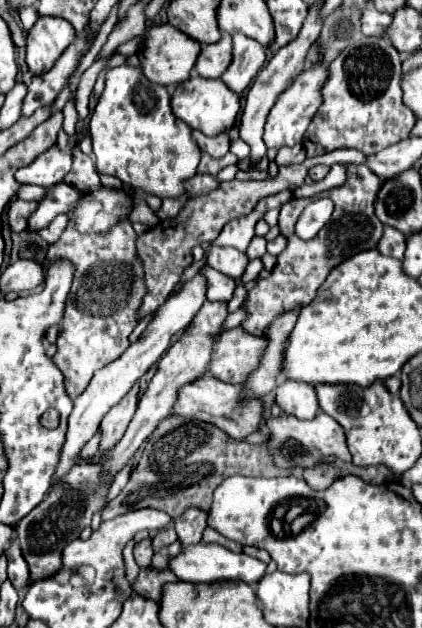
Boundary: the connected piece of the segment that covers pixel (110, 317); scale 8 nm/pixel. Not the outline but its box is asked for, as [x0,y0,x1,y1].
[46,222,144,400]

